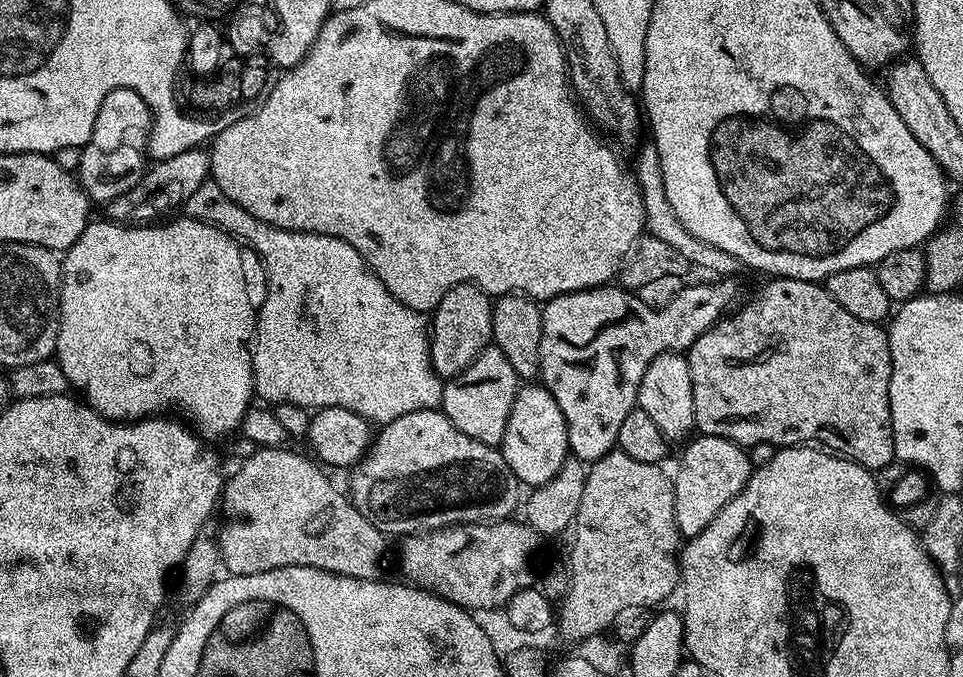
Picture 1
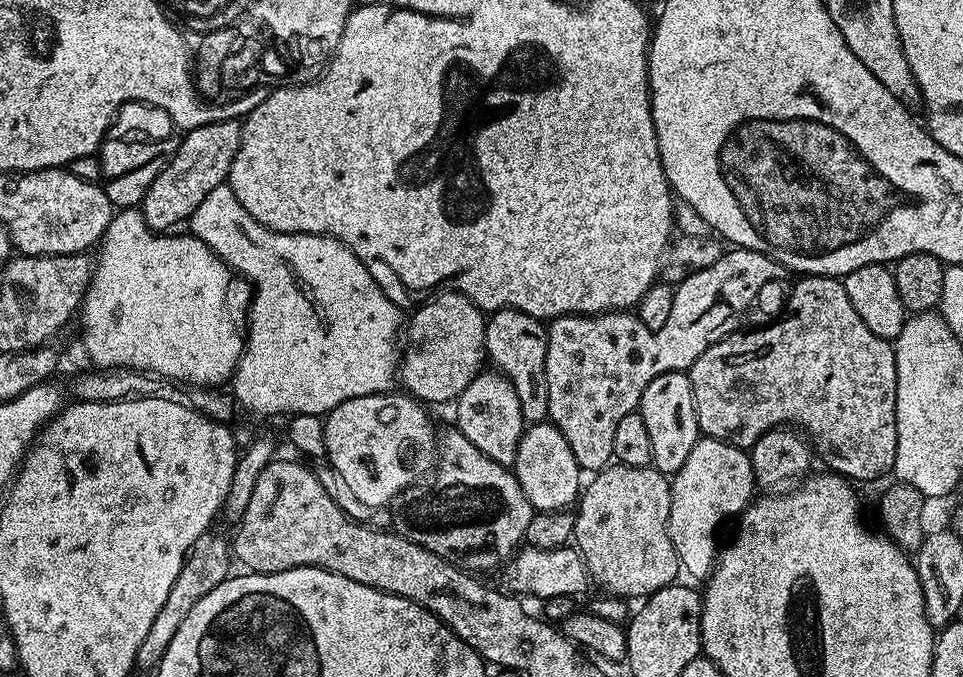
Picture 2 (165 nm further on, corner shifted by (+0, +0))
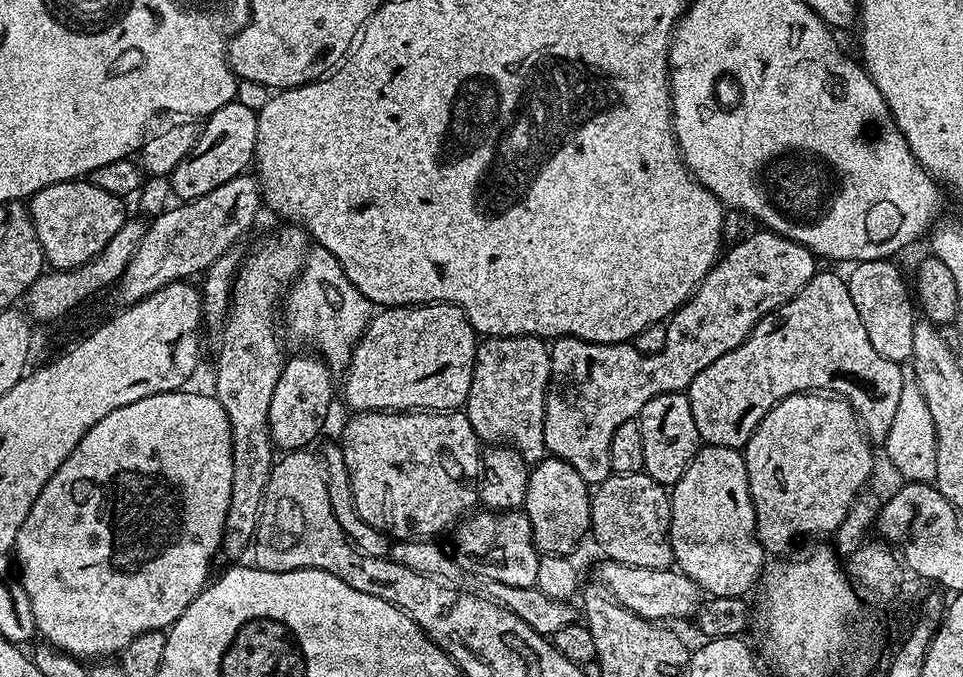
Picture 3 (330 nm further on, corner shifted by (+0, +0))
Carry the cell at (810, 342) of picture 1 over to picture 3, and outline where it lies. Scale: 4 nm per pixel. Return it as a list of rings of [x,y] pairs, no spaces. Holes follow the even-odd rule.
[[[817,271],[790,303],[779,308],[775,320],[776,324],[771,324],[773,321],[768,318],[759,320],[743,342],[722,354],[722,358],[714,358],[714,362],[688,384],[686,395],[690,410],[694,410],[694,426],[698,426],[701,441],[705,445],[743,449],[768,411],[782,402],[782,398],[799,392],[835,394],[843,398],[856,412],[869,441],[885,440],[894,423],[894,414],[898,414],[898,398],[902,398],[906,372],[901,365],[890,362],[890,358],[882,358],[882,354],[874,350],[866,326],[862,326],[862,318],[858,318],[858,310],[850,299],[847,279],[836,272]]]

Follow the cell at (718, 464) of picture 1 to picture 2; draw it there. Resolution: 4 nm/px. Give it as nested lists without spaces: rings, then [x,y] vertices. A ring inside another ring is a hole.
[[[701,438],[697,440],[694,450],[690,450],[686,462],[682,462],[682,470],[671,477],[670,483],[670,542],[685,573],[707,578],[716,567],[716,531],[731,516],[732,519],[739,517],[754,499],[752,488],[756,484],[756,476],[752,472],[751,455],[724,440]]]

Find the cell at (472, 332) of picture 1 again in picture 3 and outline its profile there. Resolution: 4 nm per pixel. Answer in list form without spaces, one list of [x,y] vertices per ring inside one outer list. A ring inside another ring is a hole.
[[[413,304],[411,306],[388,306],[377,311],[372,320],[366,326],[364,336],[357,342],[356,349],[352,352],[352,357],[348,363],[344,376],[344,400],[352,407],[353,413],[357,412],[407,412],[409,410],[427,410],[430,412],[447,412],[459,409],[467,405],[470,394],[470,382],[474,374],[476,365],[476,346],[478,343],[478,333],[470,326],[466,314],[457,304]]]

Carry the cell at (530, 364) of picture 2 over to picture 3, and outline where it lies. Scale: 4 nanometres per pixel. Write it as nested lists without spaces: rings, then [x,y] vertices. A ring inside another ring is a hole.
[[[489,336],[476,346],[476,365],[470,382],[466,415],[476,435],[484,442],[506,442],[509,448],[535,466],[544,459],[544,399],[548,396],[548,381],[552,378],[552,353],[549,345],[538,336]]]

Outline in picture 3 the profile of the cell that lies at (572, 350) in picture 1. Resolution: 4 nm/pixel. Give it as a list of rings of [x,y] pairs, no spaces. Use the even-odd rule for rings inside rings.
[[[758,230],[750,238],[741,240],[740,243],[733,244],[727,249],[720,259],[717,260],[716,265],[708,271],[706,278],[702,278],[699,288],[692,293],[691,298],[667,321],[668,345],[658,354],[643,356],[630,342],[626,344],[599,344],[598,342],[579,340],[573,336],[562,336],[553,339],[550,344],[552,378],[548,381],[548,396],[544,399],[544,433],[546,434],[544,446],[547,455],[557,456],[562,462],[574,466],[574,470],[578,470],[578,474],[582,474],[582,478],[590,486],[601,484],[604,479],[613,475],[613,470],[610,466],[610,441],[614,439],[614,430],[618,430],[618,426],[622,426],[622,422],[637,419],[642,406],[646,406],[646,402],[650,402],[650,398],[654,398],[663,392],[684,392],[690,381],[698,374],[702,374],[702,370],[706,370],[706,366],[710,366],[710,362],[714,362],[714,358],[722,358],[722,354],[734,350],[734,346],[738,346],[743,342],[755,330],[759,320],[771,317],[781,306],[790,303],[806,286],[806,282],[810,282],[810,278],[816,275],[818,271],[818,265],[816,264],[818,264],[817,257],[813,256],[806,246],[802,246],[793,240],[787,240],[785,236],[779,236],[777,232]]]

